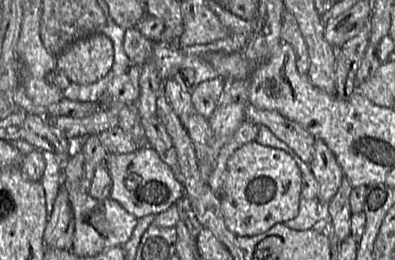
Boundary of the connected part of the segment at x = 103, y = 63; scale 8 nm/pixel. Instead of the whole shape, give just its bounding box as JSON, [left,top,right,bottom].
[56,34,114,84]

